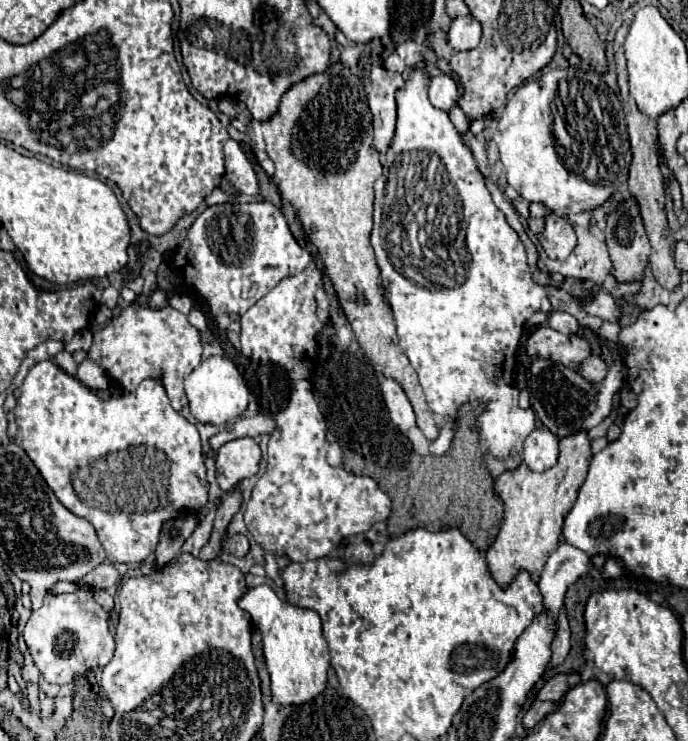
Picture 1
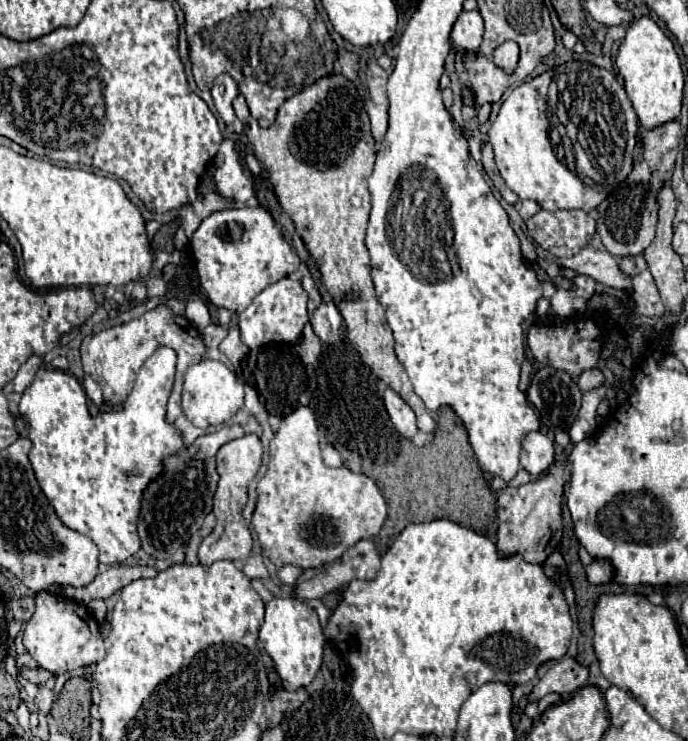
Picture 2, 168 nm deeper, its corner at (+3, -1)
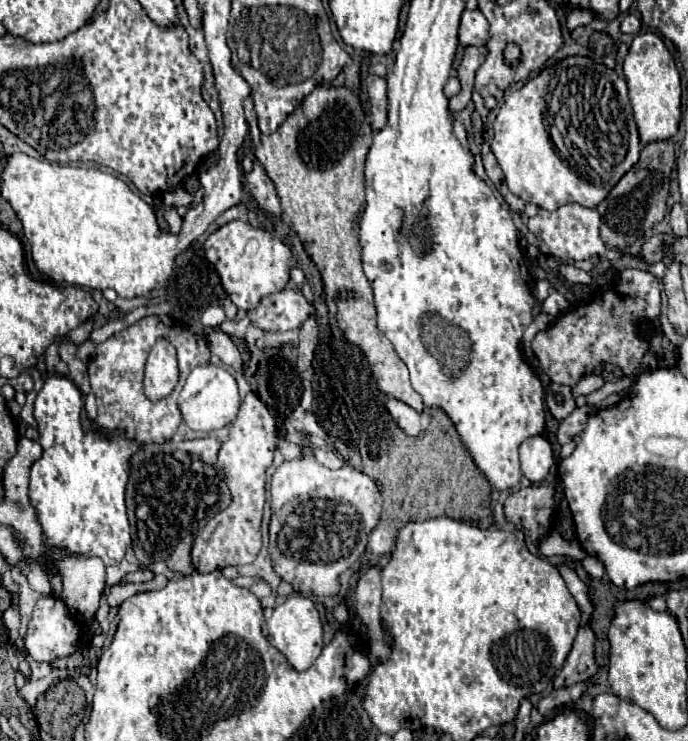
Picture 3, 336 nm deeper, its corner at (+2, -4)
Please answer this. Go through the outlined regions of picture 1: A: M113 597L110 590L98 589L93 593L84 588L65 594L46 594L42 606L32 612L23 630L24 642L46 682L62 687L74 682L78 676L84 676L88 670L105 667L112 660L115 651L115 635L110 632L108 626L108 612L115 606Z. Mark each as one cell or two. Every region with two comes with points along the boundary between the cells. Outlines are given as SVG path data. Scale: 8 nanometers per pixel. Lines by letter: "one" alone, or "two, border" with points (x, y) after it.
A: two, border (93, 593), (93, 599), (107, 612)

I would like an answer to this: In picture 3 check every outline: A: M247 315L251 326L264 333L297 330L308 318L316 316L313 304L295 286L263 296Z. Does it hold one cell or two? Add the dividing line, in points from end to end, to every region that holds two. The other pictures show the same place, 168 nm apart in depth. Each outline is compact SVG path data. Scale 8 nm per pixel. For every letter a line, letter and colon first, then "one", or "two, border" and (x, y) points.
A: one

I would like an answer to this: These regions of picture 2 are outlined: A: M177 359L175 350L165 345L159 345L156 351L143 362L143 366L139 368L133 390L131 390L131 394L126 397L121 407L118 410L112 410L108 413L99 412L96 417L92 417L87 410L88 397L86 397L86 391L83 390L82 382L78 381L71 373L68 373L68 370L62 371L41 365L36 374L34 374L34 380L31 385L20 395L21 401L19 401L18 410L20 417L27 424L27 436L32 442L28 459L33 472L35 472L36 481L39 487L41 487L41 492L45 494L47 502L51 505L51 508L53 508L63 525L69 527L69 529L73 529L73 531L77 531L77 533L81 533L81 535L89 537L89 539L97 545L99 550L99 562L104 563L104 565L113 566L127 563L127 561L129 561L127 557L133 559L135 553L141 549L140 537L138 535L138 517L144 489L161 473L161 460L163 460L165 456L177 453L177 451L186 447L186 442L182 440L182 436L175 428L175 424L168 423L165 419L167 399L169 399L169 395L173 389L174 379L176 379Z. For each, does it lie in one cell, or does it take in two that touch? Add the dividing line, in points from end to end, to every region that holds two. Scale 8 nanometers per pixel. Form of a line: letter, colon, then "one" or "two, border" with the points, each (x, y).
A: one

